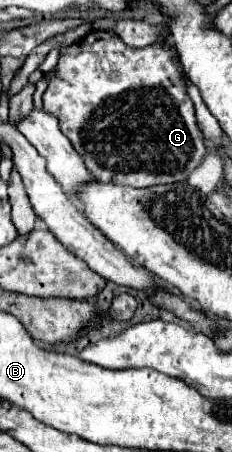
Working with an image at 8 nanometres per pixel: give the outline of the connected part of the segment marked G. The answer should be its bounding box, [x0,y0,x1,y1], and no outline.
[42,31,208,189]

